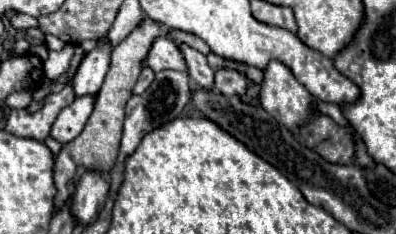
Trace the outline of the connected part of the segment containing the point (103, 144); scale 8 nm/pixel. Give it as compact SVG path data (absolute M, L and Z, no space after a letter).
M145 20L139 28L135 28L121 44L117 44L113 48L111 54L111 68L105 76L105 84L101 86L99 94L97 94L97 102L93 108L93 114L89 116L83 132L73 138L71 142L63 144L61 152L55 158L55 188L57 188L57 198L55 198L55 206L59 208L69 196L73 196L75 186L79 182L79 178L83 176L85 170L89 168L97 168L99 172L103 172L105 178L109 178L109 170L115 164L117 152L119 152L119 140L121 140L121 132L123 132L123 118L125 118L125 102L131 96L131 90L141 74L141 62L147 56L153 40L161 36L161 28L151 22Z

